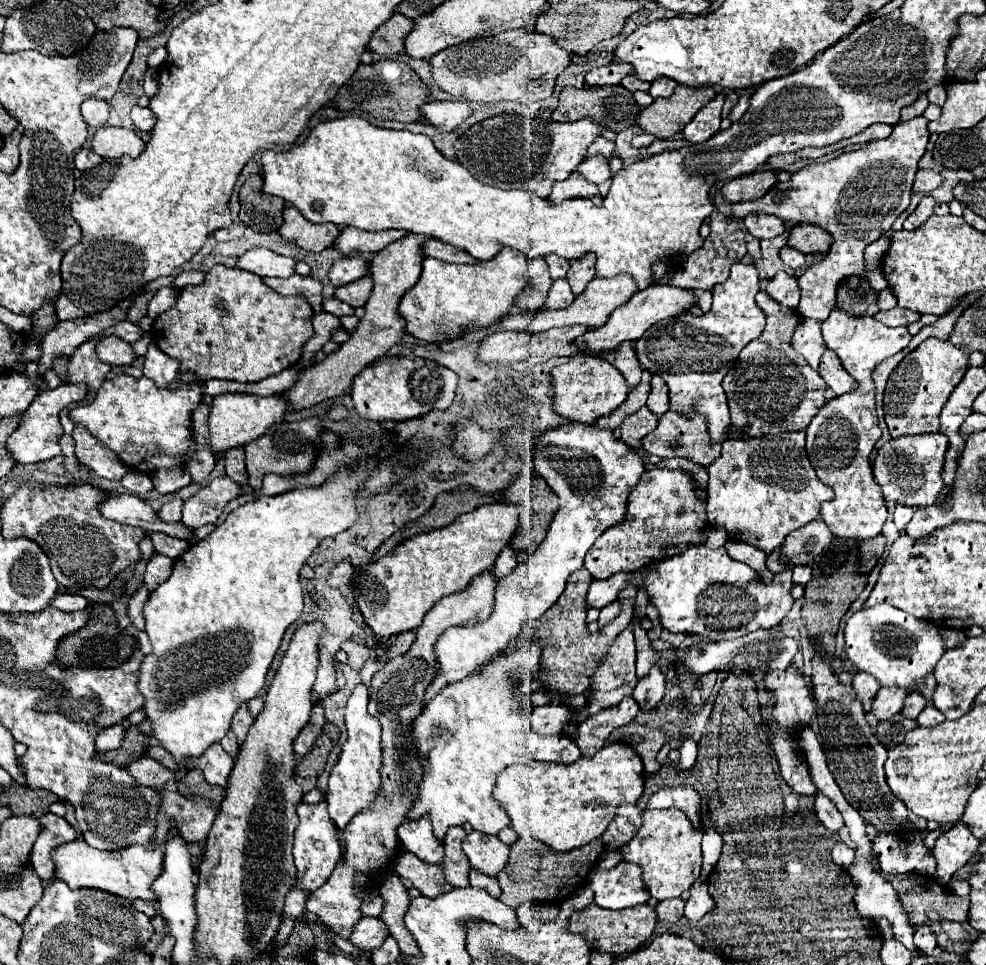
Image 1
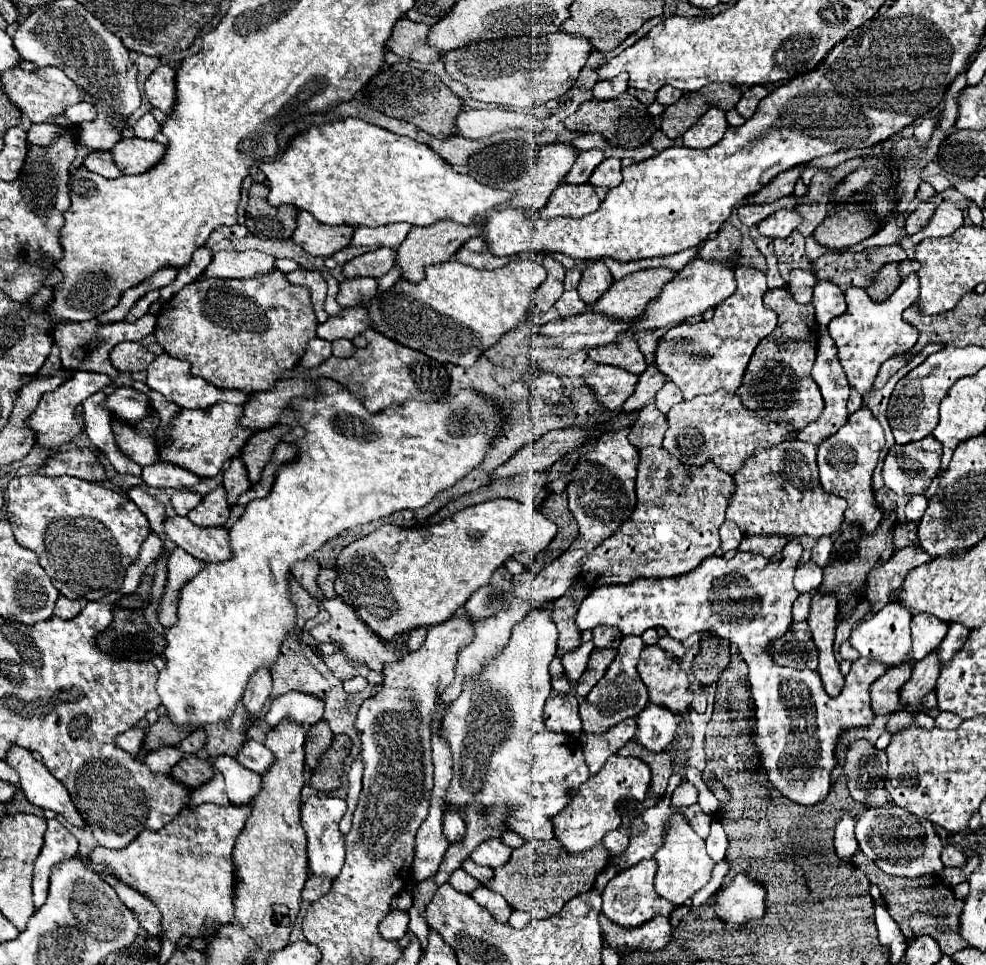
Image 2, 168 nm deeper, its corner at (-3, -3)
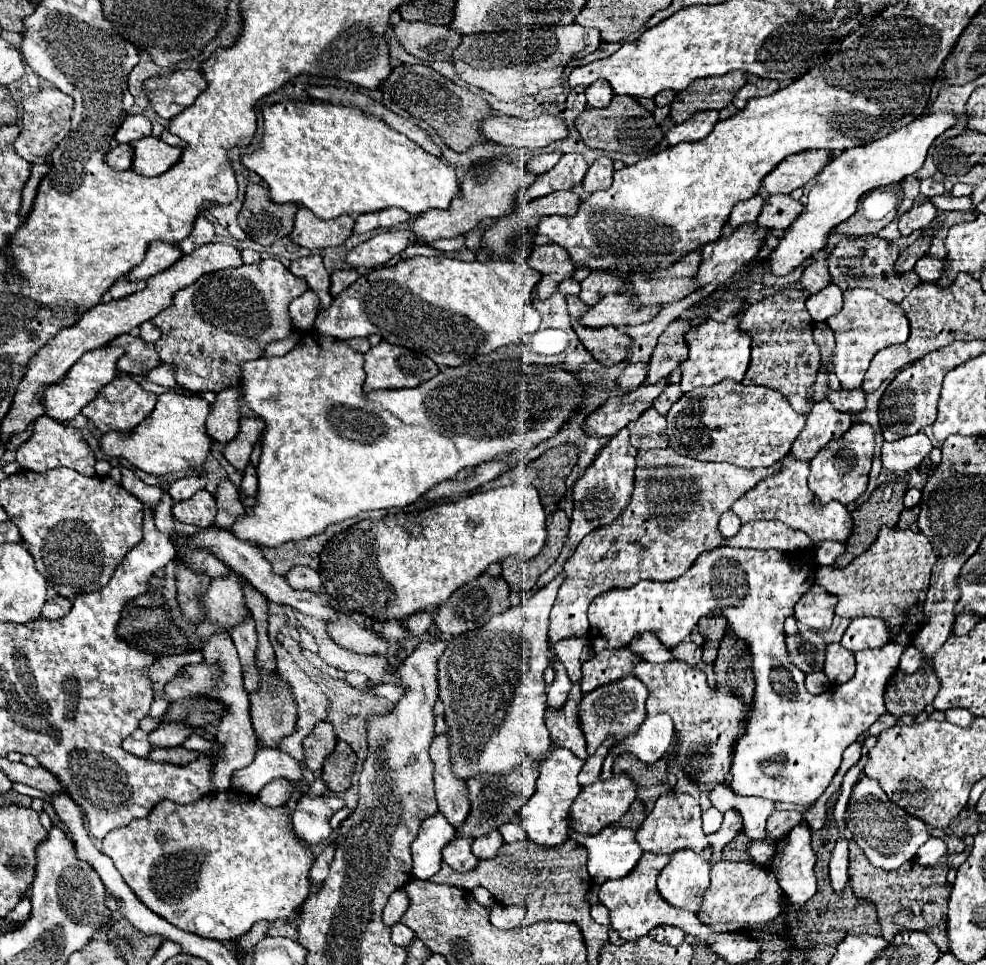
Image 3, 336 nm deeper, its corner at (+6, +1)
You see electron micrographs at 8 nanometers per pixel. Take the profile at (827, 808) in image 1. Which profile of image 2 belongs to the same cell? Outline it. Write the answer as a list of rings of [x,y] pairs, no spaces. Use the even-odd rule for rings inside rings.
[[[841,811],[835,825],[835,849],[839,857],[845,861],[849,861],[851,855],[859,849],[857,839],[853,835],[853,827],[855,827],[855,819],[847,811]]]

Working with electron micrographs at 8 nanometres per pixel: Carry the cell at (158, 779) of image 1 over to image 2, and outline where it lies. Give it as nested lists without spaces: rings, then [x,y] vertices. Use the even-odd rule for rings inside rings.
[[[163,747],[159,751],[151,751],[145,755],[143,763],[153,771],[153,773],[163,773],[169,775],[171,767],[175,767],[175,763],[179,763],[183,757],[183,753],[177,747]]]

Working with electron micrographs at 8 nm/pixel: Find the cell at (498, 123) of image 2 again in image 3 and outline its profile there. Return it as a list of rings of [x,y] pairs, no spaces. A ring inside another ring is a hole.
[[[502,113],[490,115],[480,123],[480,129],[488,141],[510,147],[524,149],[544,149],[550,143],[562,141],[568,137],[568,125],[560,117],[540,115],[530,121],[518,117],[508,117]]]

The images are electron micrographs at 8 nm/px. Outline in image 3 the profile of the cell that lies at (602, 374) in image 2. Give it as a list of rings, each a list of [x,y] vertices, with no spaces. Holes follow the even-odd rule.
[[[636,363],[636,365],[628,365],[620,379],[618,379],[618,387],[624,391],[632,391],[640,385],[644,385],[646,381],[646,373],[648,373],[648,365],[646,363]]]

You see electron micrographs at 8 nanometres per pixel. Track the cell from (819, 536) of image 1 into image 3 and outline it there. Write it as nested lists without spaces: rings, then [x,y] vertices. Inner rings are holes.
[[[824,541],[820,545],[814,547],[814,559],[818,565],[826,565],[832,567],[836,563],[836,559],[846,551],[844,543],[838,541]]]

